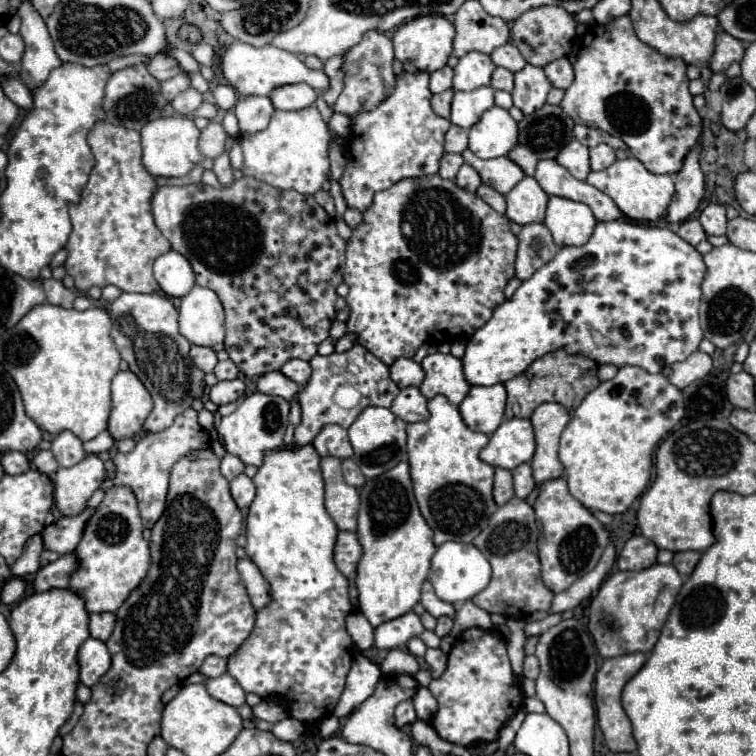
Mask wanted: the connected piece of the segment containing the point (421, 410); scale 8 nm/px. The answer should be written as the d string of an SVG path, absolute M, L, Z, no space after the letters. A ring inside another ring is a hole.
M407 387L403 389L393 405L391 405L391 411L401 417L405 423L415 423L415 421L423 421L429 417L429 411L427 411L427 399L423 397L423 393L417 389L417 387Z

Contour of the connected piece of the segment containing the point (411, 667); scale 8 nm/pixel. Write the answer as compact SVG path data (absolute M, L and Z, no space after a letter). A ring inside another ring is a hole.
M391 649L385 661L381 663L381 671L383 675L399 675L399 673L415 675L419 671L419 663L417 663L417 657L413 657L409 651Z

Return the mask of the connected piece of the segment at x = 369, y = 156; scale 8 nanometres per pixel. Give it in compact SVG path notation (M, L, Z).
M403 71L397 75L395 91L381 105L355 115L347 147L349 155L345 155L347 165L339 181L349 209L363 213L367 207L371 207L375 193L389 189L393 183L401 179L433 175L439 171L443 141L451 121L435 115L431 109L431 97L429 73Z

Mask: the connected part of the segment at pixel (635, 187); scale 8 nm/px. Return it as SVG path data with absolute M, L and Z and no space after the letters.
M635 157L617 159L611 167L603 169L603 171L589 173L587 183L597 187L599 191L607 193L629 219L647 221L647 223L653 223L653 221L663 217L663 213L665 213L665 209L671 203L671 197L675 193L671 175L655 175L655 173L647 171L643 167L643 163L639 163L639 159L635 159Z

